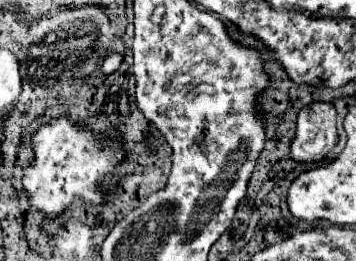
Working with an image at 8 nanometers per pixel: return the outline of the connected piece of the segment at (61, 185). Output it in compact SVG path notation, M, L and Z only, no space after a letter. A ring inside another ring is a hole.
M52 119L50 123L42 125L36 135L32 137L34 143L34 163L28 171L24 171L24 189L30 195L30 209L28 211L40 211L48 217L60 215L70 203L72 197L80 197L86 203L102 203L102 195L96 191L96 185L100 177L106 173L114 173L116 161L122 159L120 143L106 139L106 147L100 147L94 133L88 129L72 125L68 119Z

